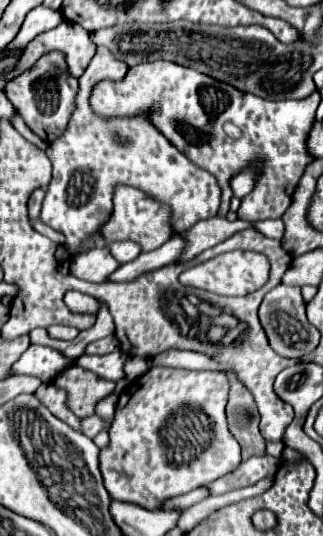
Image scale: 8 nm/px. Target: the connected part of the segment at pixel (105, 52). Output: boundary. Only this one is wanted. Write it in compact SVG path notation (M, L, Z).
M97 47L85 73L79 77L75 111L65 133L47 145L47 157L53 163L53 179L47 187L41 219L55 231L67 237L67 251L79 253L79 243L87 235L101 229L113 213L113 191L117 185L129 185L151 193L161 203L171 205L173 231L187 231L197 221L215 217L219 211L221 189L217 179L191 163L163 135L159 135L143 115L135 119L103 119L89 107L91 87L105 77L121 79L127 73L127 63L117 59L111 49Z

